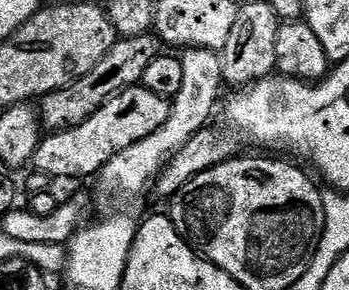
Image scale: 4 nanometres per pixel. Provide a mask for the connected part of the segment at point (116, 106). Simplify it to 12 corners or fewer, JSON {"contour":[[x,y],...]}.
{"contour":[[143,85],[82,125],[45,134],[35,170],[56,181],[99,176],[162,129],[171,102]]}

